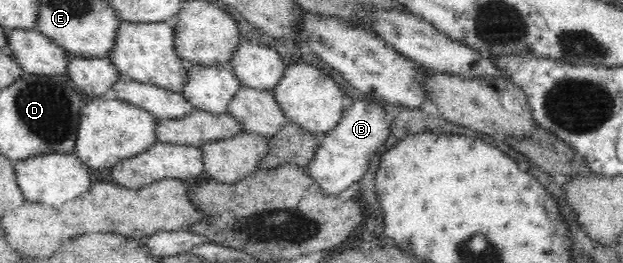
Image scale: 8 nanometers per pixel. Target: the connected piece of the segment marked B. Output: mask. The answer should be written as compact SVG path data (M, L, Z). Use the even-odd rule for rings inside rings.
M368 97L355 99L351 106L344 108L337 124L319 137L318 147L304 169L319 191L328 196L339 196L363 176L369 157L383 144L388 134L389 119L385 116L385 110Z

